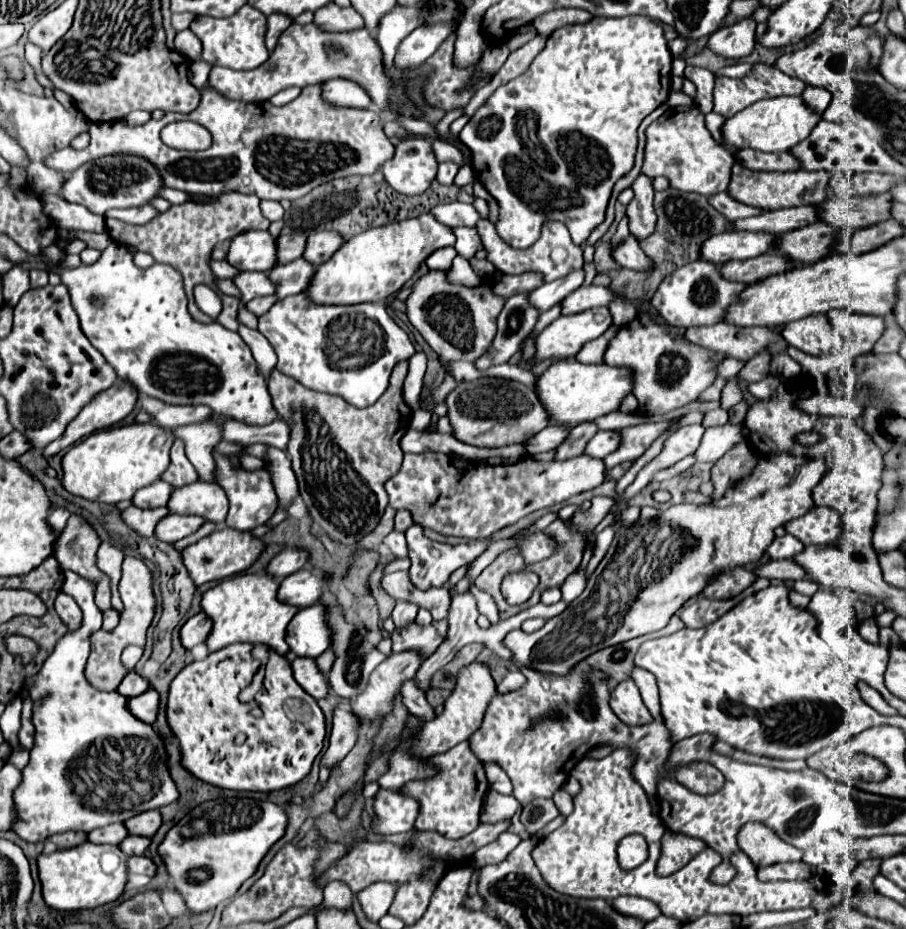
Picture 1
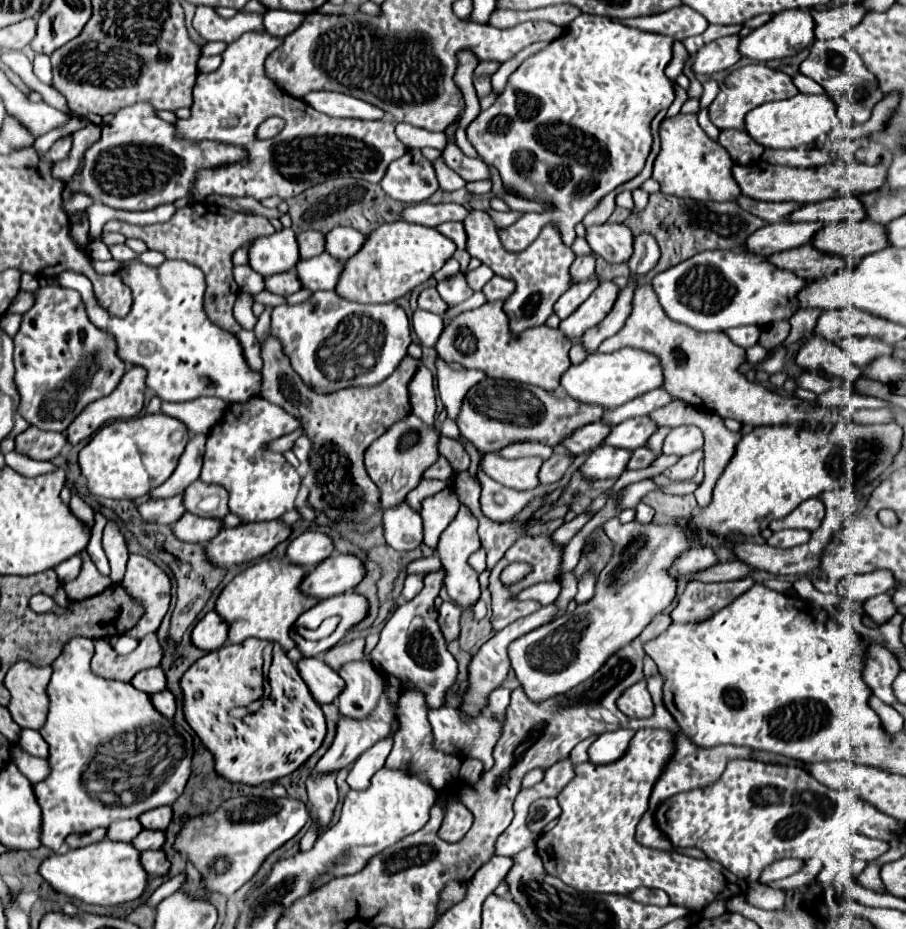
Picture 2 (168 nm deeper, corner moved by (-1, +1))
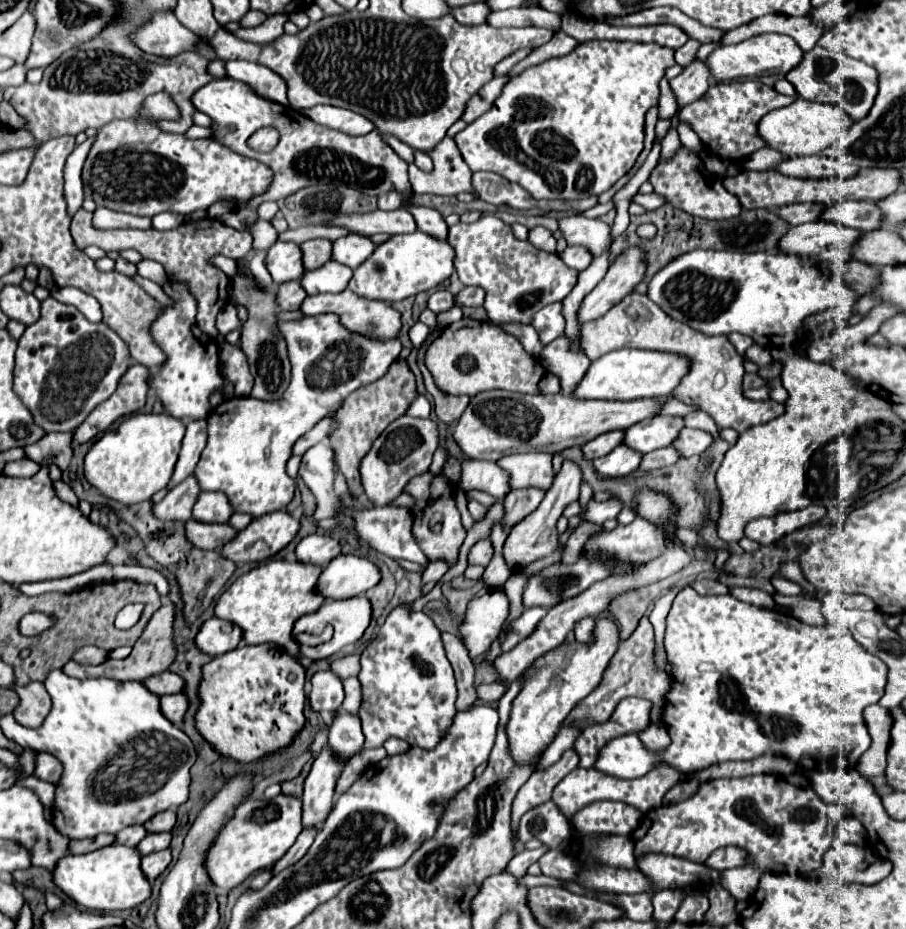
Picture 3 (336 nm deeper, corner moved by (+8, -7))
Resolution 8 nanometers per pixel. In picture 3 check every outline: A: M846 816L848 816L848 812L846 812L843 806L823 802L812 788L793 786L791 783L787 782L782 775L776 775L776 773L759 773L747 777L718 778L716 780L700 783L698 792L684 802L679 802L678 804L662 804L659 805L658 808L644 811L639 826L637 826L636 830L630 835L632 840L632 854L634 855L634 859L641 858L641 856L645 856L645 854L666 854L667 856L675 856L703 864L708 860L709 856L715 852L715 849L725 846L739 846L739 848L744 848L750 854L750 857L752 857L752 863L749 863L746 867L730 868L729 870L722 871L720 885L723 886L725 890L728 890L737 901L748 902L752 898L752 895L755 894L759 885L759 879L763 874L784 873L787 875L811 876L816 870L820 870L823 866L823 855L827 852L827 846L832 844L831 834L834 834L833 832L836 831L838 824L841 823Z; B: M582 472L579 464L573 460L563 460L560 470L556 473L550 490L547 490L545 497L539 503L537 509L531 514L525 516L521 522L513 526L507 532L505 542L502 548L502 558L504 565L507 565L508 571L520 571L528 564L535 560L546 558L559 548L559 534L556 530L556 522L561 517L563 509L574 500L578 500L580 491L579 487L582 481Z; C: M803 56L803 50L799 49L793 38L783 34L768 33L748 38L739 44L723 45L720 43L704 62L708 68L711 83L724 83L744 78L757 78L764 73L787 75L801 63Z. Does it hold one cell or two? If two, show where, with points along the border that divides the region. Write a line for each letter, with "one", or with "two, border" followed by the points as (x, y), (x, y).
A: one
B: one
C: one

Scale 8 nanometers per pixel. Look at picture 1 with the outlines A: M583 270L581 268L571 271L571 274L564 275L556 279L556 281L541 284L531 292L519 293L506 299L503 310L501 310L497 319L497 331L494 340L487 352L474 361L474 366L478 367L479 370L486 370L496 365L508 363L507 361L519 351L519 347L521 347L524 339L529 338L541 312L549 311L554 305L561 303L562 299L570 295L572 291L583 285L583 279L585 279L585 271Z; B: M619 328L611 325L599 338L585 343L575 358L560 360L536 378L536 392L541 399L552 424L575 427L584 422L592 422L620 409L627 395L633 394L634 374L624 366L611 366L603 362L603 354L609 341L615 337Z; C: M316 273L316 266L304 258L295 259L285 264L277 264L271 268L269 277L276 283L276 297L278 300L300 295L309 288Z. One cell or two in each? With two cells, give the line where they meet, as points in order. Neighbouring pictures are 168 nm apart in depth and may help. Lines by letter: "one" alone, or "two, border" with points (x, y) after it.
A: two, border (530, 292), (527, 299), (541, 311)
B: two, border (574, 359), (585, 363), (602, 362)
C: one

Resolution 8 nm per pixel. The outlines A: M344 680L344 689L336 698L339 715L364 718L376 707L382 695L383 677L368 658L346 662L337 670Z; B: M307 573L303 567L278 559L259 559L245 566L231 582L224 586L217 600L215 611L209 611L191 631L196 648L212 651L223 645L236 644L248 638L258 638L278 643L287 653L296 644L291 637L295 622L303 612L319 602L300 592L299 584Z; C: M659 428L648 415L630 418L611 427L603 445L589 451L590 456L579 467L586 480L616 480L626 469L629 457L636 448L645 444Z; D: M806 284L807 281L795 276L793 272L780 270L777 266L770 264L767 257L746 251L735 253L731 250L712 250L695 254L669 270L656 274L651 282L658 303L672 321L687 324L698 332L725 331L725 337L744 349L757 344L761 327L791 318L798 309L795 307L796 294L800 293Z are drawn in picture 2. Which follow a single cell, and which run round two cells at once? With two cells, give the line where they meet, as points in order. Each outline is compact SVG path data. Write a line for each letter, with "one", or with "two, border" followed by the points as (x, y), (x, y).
A: one
B: two, border (215, 610), (228, 626), (227, 642)
C: two, border (603, 445), (612, 445), (631, 451)
D: two, border (760, 327), (746, 324), (728, 327), (724, 330)

